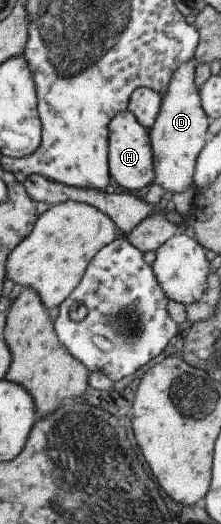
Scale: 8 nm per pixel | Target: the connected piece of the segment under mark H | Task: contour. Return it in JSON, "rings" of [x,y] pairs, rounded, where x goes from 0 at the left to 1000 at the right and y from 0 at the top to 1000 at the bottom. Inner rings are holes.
{"rings":[[[566,210],[507,223],[507,229],[489,235],[484,269],[489,338],[507,340],[525,353],[570,361],[570,365],[624,365],[674,355],[697,344],[697,326],[688,326],[670,252],[643,239],[615,235],[597,216]]]}

